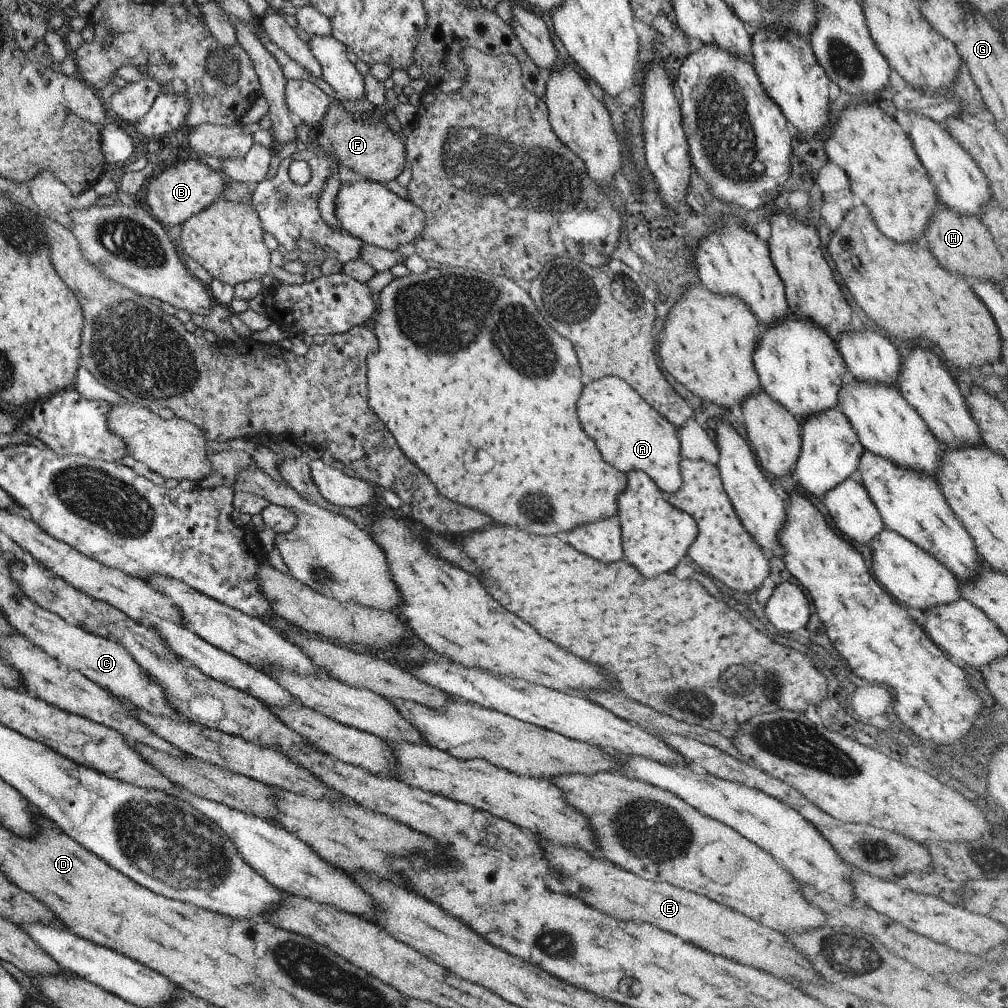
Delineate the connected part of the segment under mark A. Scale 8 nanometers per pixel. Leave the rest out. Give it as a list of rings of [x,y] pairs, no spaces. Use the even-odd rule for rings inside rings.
[[[606,376],[584,381],[576,402],[576,413],[583,432],[595,443],[607,464],[624,474],[630,470],[644,472],[666,497],[680,487],[677,428],[651,408],[624,380]]]

